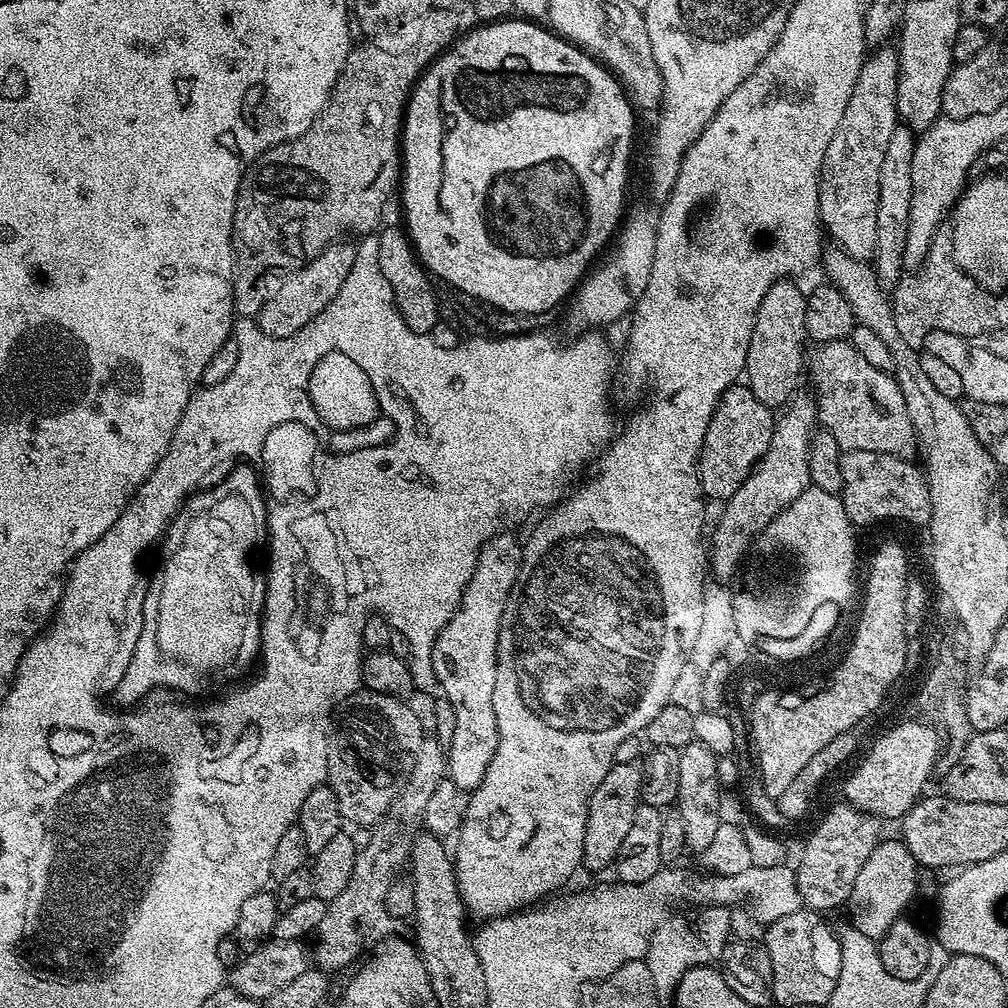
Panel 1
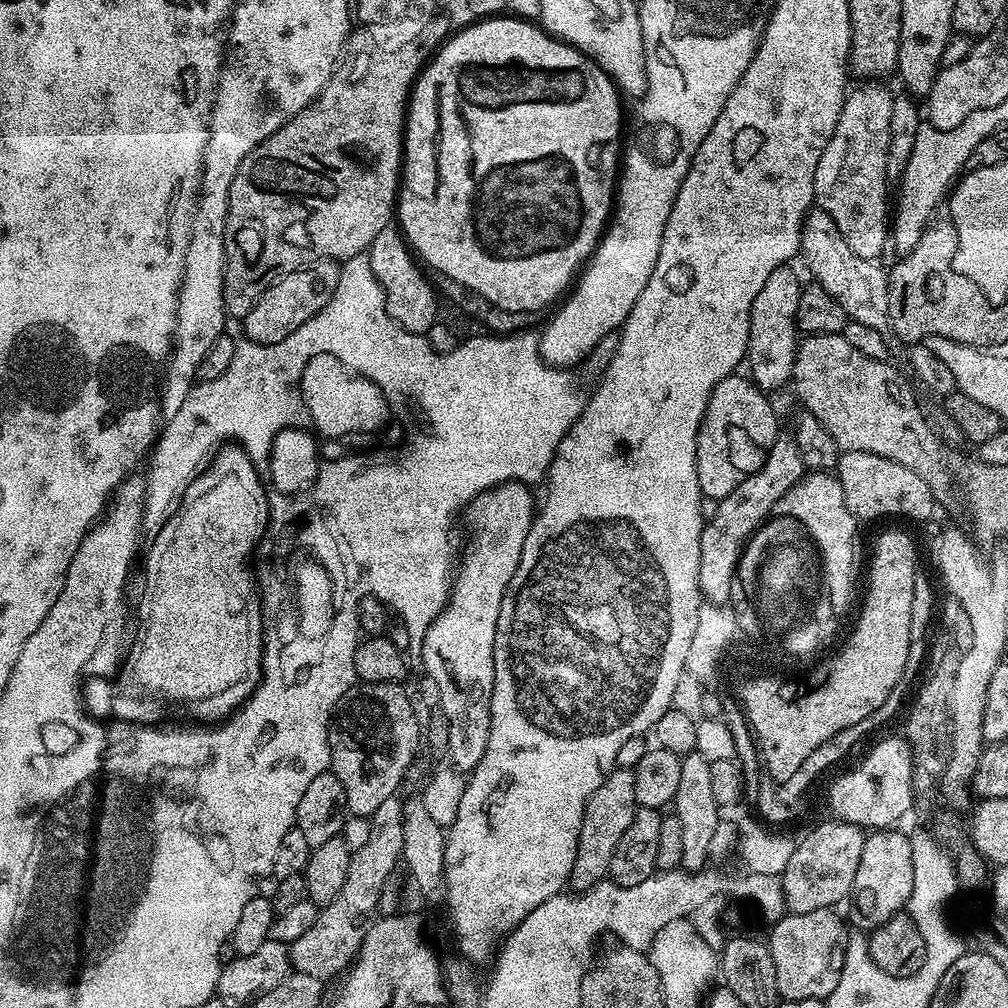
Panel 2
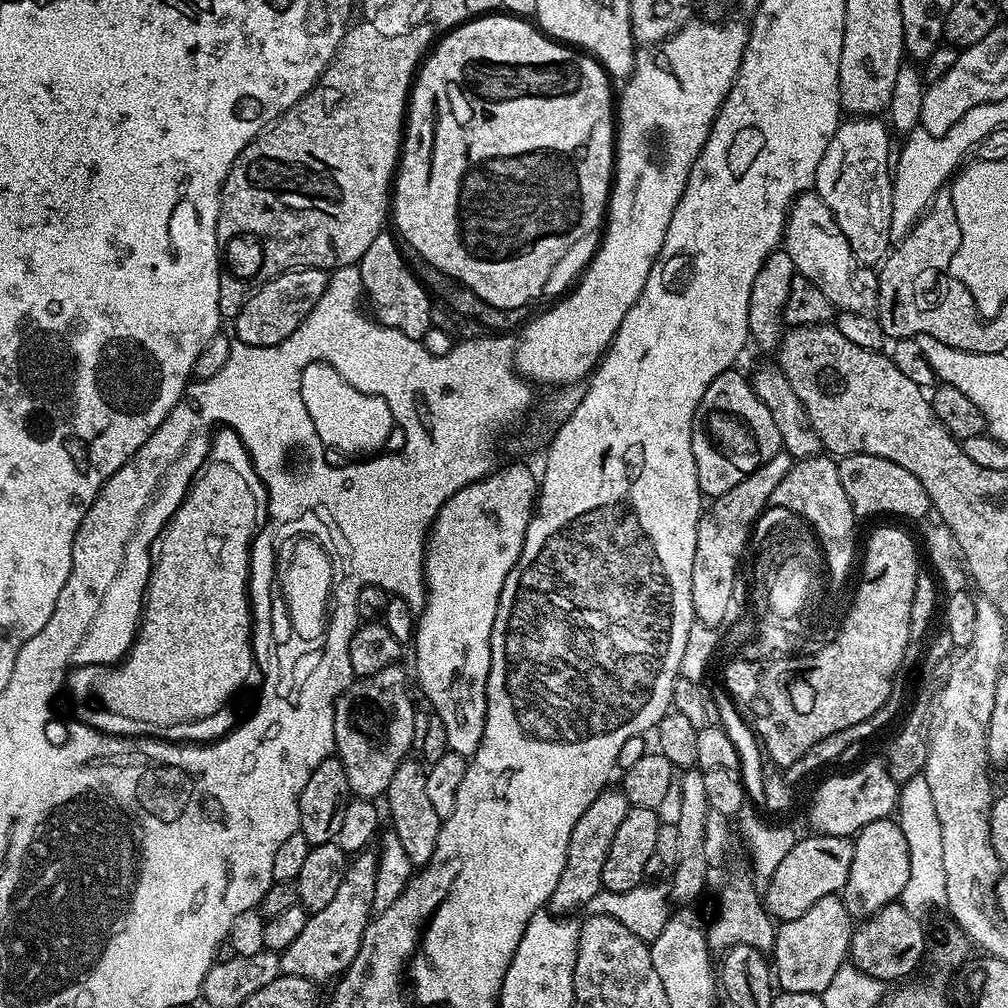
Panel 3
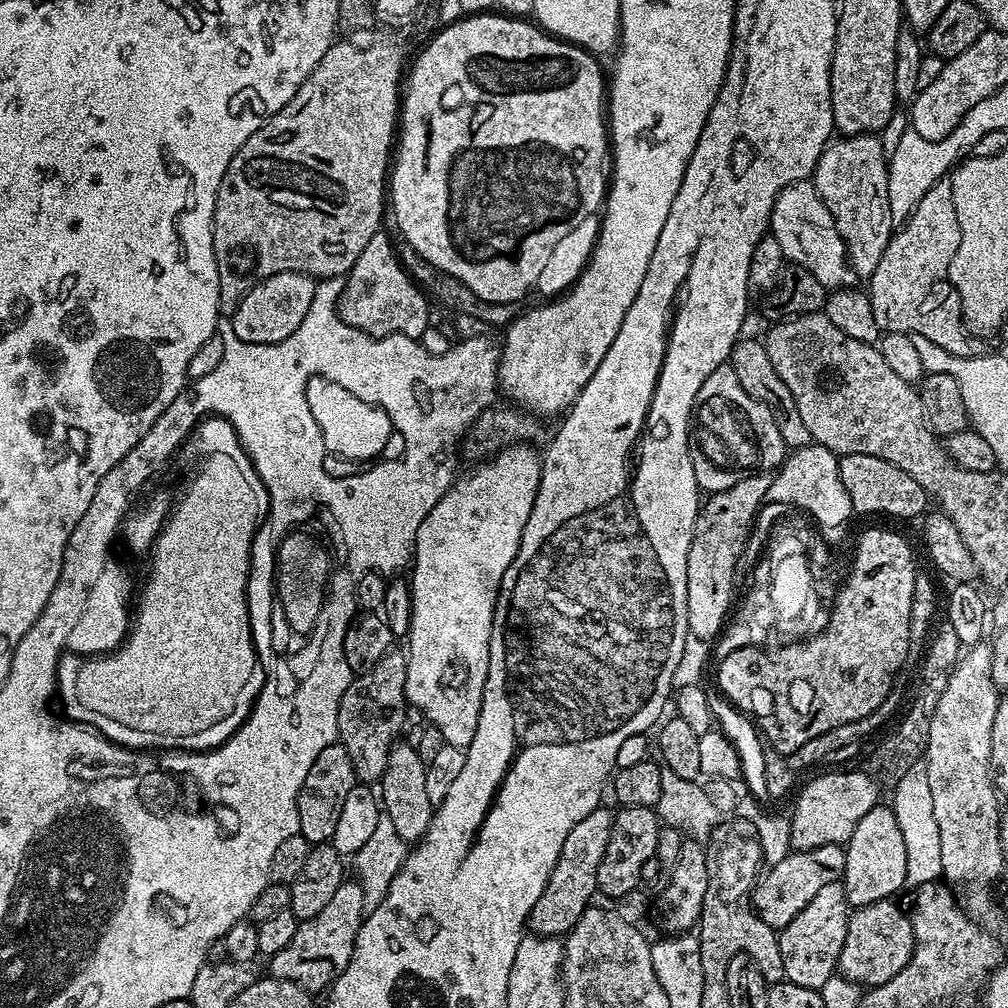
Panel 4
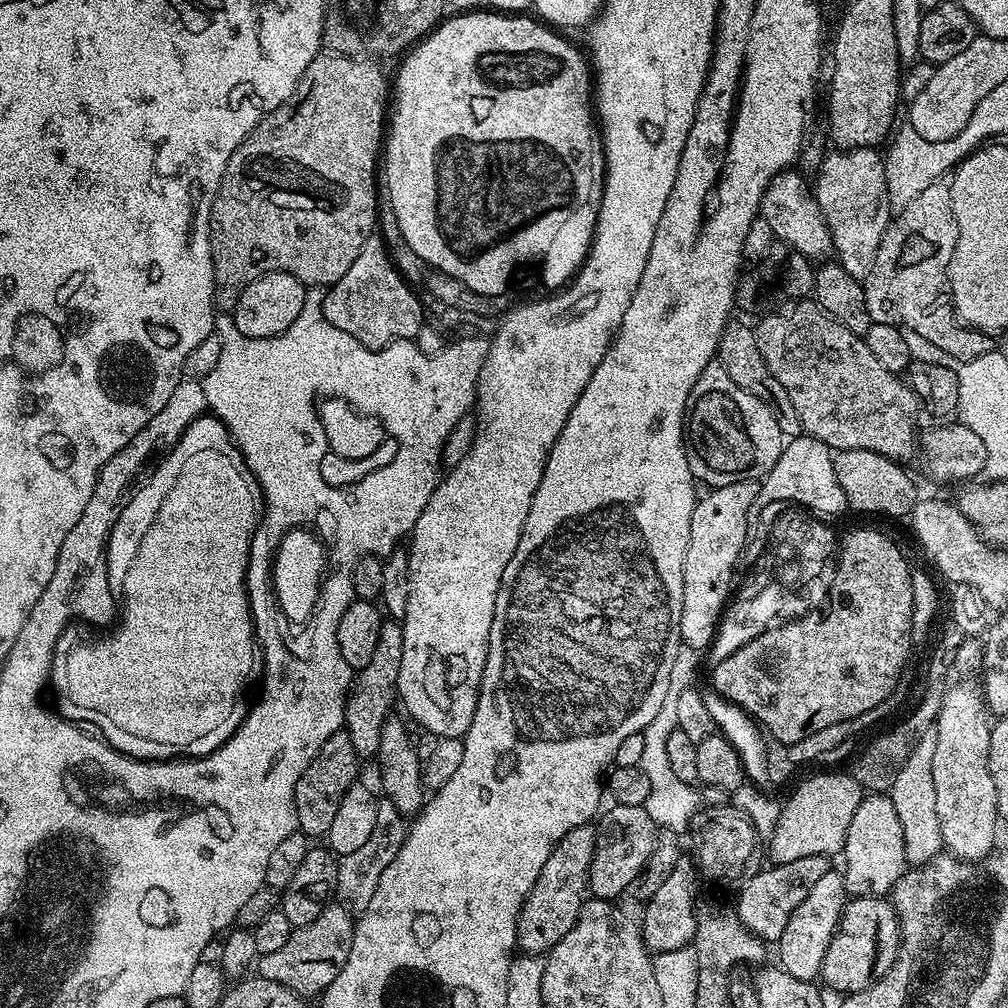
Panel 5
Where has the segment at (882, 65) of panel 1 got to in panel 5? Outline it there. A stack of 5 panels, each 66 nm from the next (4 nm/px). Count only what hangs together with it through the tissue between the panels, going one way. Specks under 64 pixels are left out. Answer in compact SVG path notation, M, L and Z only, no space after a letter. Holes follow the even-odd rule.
M876 148L832 150L821 160L815 176L814 195L832 235L835 259L846 270L846 274L863 282L874 266L874 258L878 258L878 246L882 242L882 234L886 234L890 219L883 155Z

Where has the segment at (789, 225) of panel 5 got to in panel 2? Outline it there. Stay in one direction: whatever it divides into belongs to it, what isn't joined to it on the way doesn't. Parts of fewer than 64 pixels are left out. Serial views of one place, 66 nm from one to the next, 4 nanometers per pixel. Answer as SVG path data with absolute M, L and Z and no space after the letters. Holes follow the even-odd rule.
M813 207L804 218L804 228L800 231L799 255L804 256L804 264L813 281L830 294L830 298L848 315L849 321L857 320L862 326L870 326L870 330L885 333L889 355L900 359L905 355L906 345L899 336L889 331L888 318L888 272L879 268L876 260L858 258L850 246L846 246L846 238L842 238L842 230L834 226L834 218L822 209Z

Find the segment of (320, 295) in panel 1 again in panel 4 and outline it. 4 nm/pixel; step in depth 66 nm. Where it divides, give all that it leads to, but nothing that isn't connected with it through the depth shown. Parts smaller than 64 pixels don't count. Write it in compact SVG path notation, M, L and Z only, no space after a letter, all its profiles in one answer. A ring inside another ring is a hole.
M279 272L259 280L233 310L230 332L238 334L240 341L251 344L282 342L297 330L302 318L306 318L306 310L310 310L310 302L314 302L316 286L317 281L313 277L301 272Z

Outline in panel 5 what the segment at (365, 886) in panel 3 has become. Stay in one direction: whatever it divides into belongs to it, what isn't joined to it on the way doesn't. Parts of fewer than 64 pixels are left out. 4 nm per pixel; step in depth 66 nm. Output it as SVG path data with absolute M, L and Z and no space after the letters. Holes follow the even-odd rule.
M343 903L325 904L322 914L318 914L314 922L301 928L293 928L290 939L281 948L274 950L274 954L259 957L259 976L286 986L301 998L319 997L330 986L330 982L338 978L342 966L346 966L350 958L353 927L353 913Z

